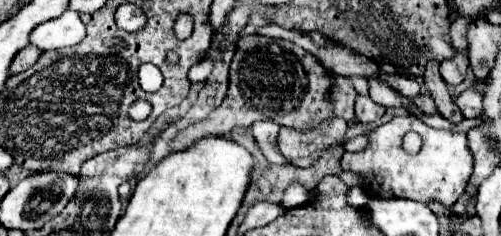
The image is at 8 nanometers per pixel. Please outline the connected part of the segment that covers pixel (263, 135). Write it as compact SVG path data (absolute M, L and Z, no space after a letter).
M255 122L255 124L251 126L251 132L253 132L255 140L259 142L263 156L265 156L267 160L275 162L275 164L285 164L287 160L285 160L285 158L281 156L281 152L273 146L273 142L275 142L279 130L281 130L281 126L275 124L275 122Z

